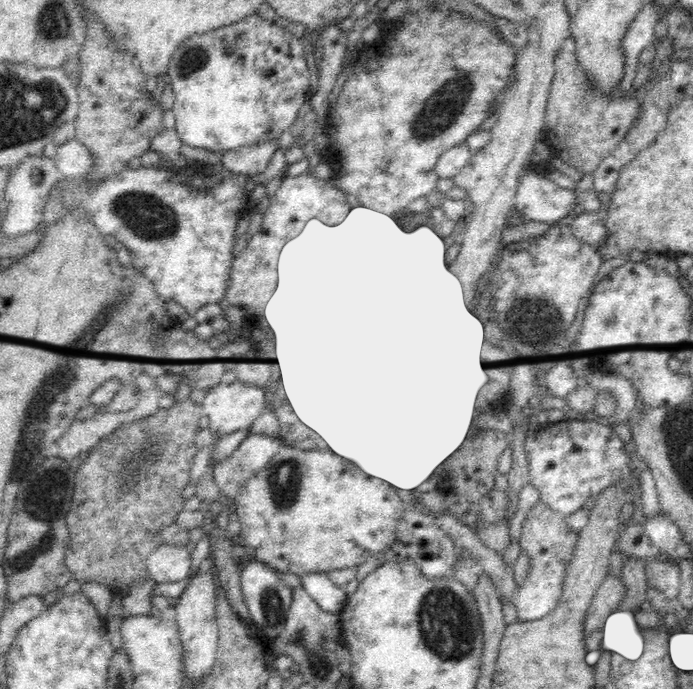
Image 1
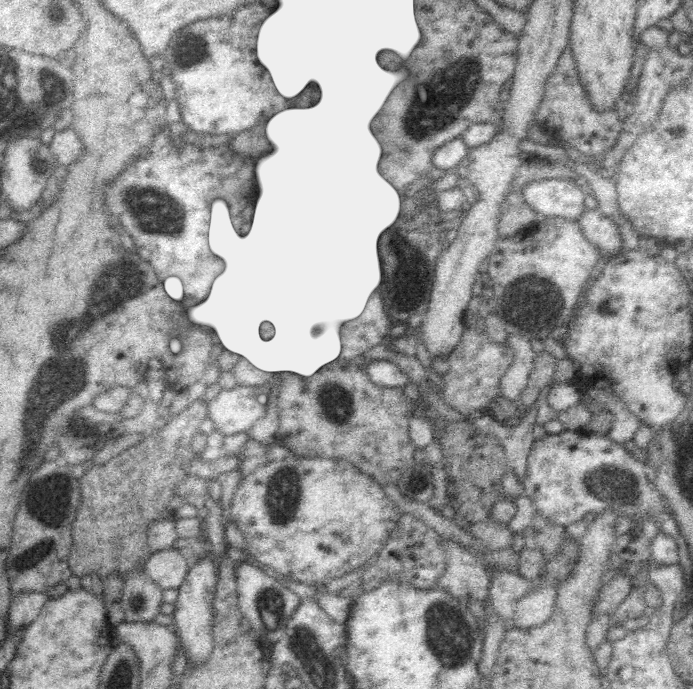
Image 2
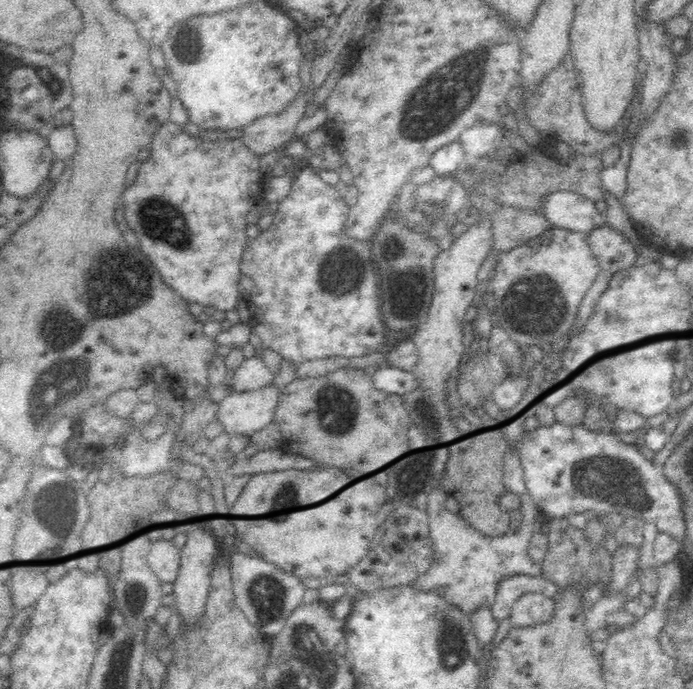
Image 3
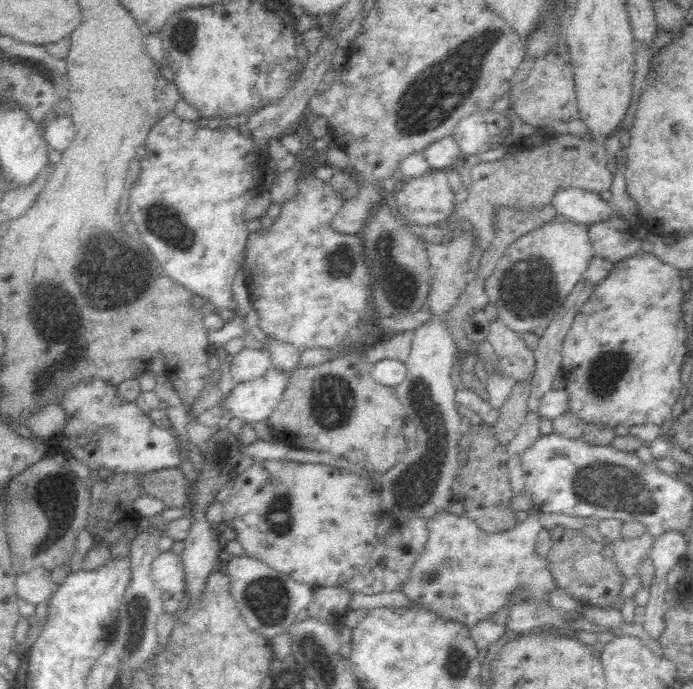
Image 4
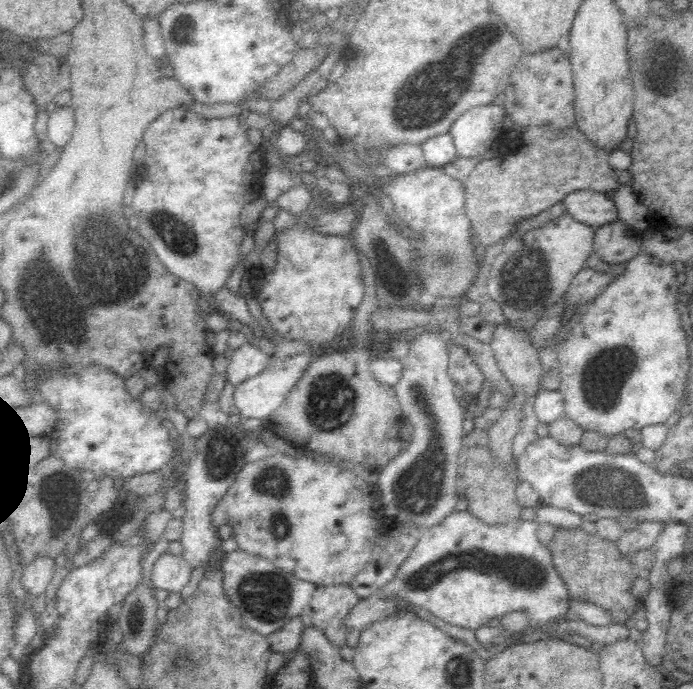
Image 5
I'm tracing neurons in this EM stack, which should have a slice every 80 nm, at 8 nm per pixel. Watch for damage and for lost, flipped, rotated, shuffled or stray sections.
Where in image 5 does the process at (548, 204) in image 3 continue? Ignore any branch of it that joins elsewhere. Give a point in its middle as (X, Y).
(591, 207)

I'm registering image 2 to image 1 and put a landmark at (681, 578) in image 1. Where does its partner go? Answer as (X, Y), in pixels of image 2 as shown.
(681, 585)

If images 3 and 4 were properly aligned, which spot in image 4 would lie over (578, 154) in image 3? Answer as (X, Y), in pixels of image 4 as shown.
(575, 146)

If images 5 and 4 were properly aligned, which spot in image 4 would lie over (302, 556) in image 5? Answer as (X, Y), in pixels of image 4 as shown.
(302, 556)

